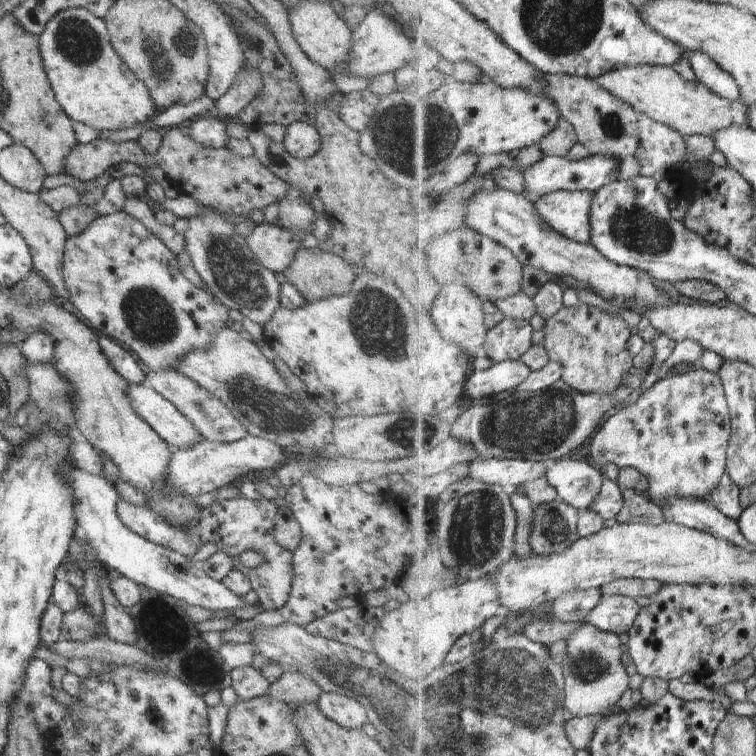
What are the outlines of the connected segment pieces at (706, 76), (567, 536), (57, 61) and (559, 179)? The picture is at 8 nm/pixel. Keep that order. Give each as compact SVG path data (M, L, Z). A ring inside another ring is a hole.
M691 51L689 57L692 68L698 75L698 80L706 83L706 86L724 98L733 101L744 100L740 85L734 77L709 54L704 51Z
M555 502L536 506L535 527L531 543L542 556L554 556L566 552L582 536L579 533L581 510L572 507L574 518L568 518L558 510ZM574 526L574 532L572 532Z
M67 8L60 11L46 23L38 40L43 67L56 100L74 122L88 124L101 133L102 130L122 130L138 124L146 127L147 122L158 112L146 85L133 75L120 55L116 54L106 23L88 9Z
M590 155L587 159L573 161L566 157L549 156L545 157L538 164L531 166L525 173L527 178L528 196L536 197L537 201L551 192L561 190L598 192L606 183L611 181L612 176L617 172L617 159Z

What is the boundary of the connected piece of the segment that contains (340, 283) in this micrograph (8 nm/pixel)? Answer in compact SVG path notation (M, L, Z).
M322 246L312 247L311 249L299 249L296 251L296 256L292 261L292 264L284 270L283 275L288 283L296 287L296 290L307 300L308 303L313 303L319 301L323 298L344 296L348 294L351 289L351 284L357 277L357 271L353 271L351 266L335 253L330 253L329 251L324 251Z

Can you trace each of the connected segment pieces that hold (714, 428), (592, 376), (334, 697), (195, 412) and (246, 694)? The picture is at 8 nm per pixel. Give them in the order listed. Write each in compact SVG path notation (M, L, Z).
M702 366L689 372L671 372L661 376L633 405L618 408L611 414L591 442L590 461L602 470L605 470L603 465L606 462L613 462L620 469L638 467L650 482L648 493L662 504L670 497L694 497L710 501L712 492L727 473L727 454L731 446L733 419L720 374Z
M578 299L577 305L564 305L544 326L544 343L551 360L564 365L563 379L577 391L607 395L623 389L622 380L634 368L635 357L628 348L632 327L618 315L612 308L587 305Z
M324 691L316 701L319 709L341 727L362 729L369 722L364 706L344 694Z
M174 370L151 371L145 375L146 382L171 402L195 427L202 438L217 443L231 443L246 438L249 432L236 420L235 416L224 406L224 403L209 390L202 388L186 375Z
M251 666L233 669L231 685L238 698L243 701L263 697L271 690L271 683L262 675L262 672Z

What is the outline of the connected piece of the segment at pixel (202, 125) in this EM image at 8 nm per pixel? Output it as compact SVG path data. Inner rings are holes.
M207 116L195 120L190 127L190 136L202 147L215 149L224 148L229 142L227 133L226 118L220 116Z

